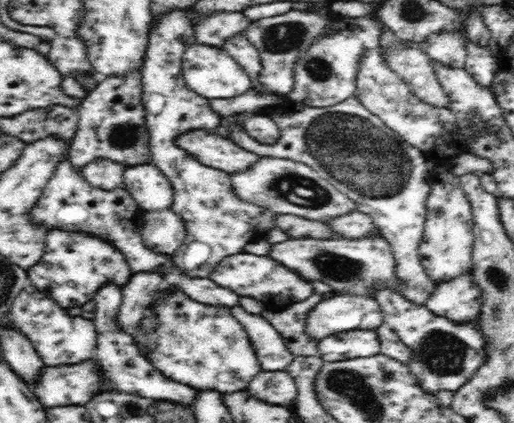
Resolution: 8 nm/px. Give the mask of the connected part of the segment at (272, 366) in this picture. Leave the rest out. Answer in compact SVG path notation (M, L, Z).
M238 304L231 306L230 313L238 320L252 340L252 347L258 356L258 363L264 371L284 371L295 355L284 344L284 339L276 328L272 328L260 315L252 315Z

